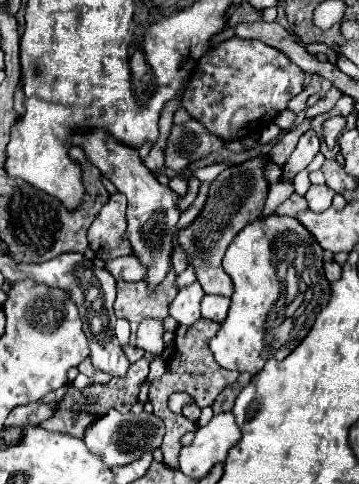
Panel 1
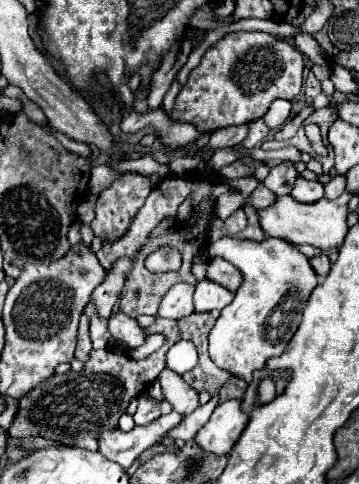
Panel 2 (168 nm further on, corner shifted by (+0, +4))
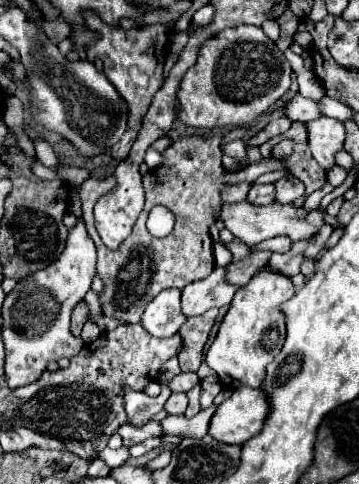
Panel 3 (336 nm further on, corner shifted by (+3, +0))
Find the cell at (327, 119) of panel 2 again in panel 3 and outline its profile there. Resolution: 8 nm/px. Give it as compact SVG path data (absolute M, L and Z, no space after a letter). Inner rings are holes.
M294 122L292 128L272 140L268 140L266 144L260 146L260 152L264 158L270 158L270 150L272 146L276 146L280 140L284 138L294 138L296 140L296 148L292 152L292 156L286 160L290 166L290 174L296 176L298 180L304 182L306 186L306 196L318 188L322 188L322 184L326 182L326 170L322 170L318 166L318 162L310 156L310 148L306 144L306 124L304 122Z

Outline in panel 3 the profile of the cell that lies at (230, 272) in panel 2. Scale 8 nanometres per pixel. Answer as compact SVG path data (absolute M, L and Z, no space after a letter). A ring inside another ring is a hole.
M254 252L246 258L242 258L240 262L232 262L230 266L226 266L226 282L234 284L234 286L244 286L250 282L250 278L264 266L268 264L272 252Z

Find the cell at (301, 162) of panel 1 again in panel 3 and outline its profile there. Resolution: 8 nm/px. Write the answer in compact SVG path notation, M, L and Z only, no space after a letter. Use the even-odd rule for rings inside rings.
M252 184L248 194L248 202L252 204L270 204L274 202L274 184Z

